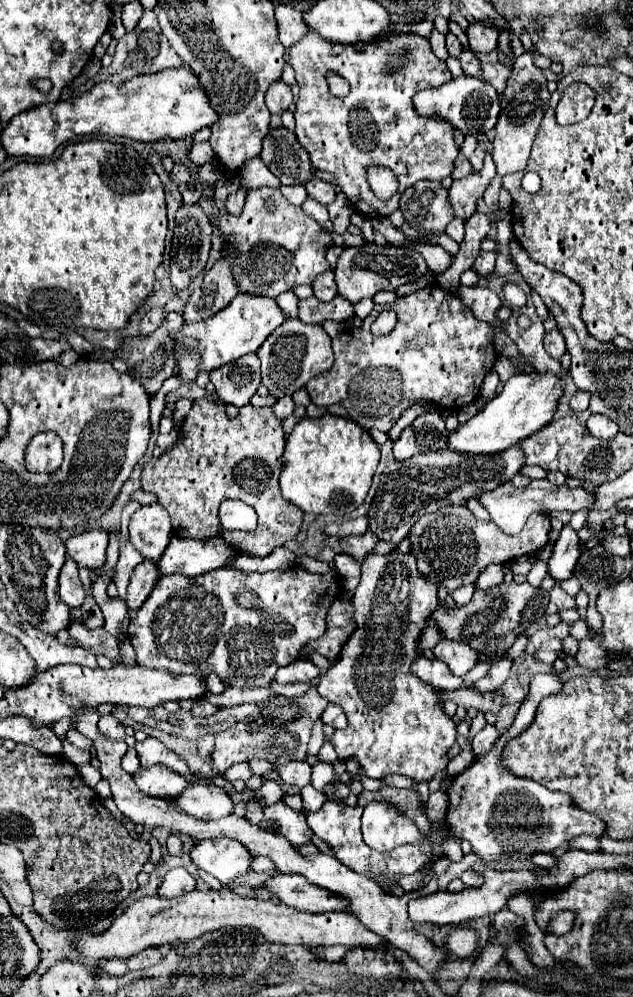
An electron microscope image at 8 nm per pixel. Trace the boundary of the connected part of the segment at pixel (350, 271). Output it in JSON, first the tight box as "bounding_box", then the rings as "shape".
{"bounding_box":[335,245,427,305],"shape":[[[361,245],[361,247],[347,247],[335,269],[335,283],[337,283],[337,295],[343,295],[351,305],[359,303],[361,299],[371,299],[379,291],[395,291],[397,287],[417,281],[427,271],[427,263],[423,263],[423,257],[417,255],[417,251],[403,249],[403,247],[379,247],[379,245]]]}

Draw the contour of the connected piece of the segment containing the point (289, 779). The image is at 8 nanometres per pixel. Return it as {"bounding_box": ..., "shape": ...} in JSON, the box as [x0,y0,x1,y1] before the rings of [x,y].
{"bounding_box":[277,761,311,789],"shape":[[[291,761],[283,767],[277,767],[277,771],[285,783],[295,785],[299,789],[309,785],[309,781],[311,781],[311,765],[307,761]]]}

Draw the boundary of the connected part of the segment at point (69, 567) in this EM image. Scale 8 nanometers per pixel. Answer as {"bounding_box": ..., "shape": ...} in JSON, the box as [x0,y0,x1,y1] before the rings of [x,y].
{"bounding_box":[59,557,85,609],"shape":[[[67,557],[61,575],[59,575],[59,597],[73,609],[79,609],[85,601],[85,589],[79,581],[77,565]]]}

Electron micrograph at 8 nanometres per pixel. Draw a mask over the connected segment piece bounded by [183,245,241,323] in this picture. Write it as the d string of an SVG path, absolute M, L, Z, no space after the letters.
M227 245L221 249L219 261L211 267L211 271L205 273L201 287L189 297L183 311L187 323L211 317L219 309L227 307L241 293L239 285L235 283L235 277L231 275L231 263L227 263L225 251Z

